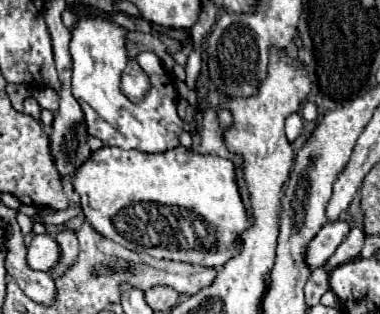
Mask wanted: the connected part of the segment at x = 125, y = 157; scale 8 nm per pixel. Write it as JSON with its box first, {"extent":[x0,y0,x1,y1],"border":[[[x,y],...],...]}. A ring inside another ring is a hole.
{"extent":[73,147,251,267],"border":[[[101,147],[73,177],[87,221],[103,237],[157,259],[221,267],[239,255],[239,237],[251,227],[235,179],[235,163],[219,155],[175,147],[163,153]]]}

